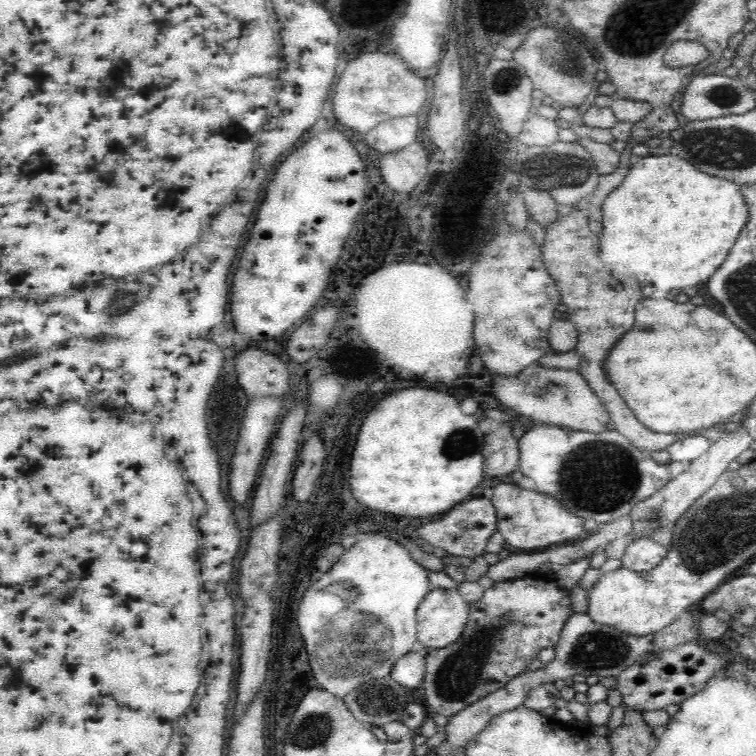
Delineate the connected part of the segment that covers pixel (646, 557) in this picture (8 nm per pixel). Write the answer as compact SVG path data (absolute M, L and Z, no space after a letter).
M637 537L632 540L621 558L621 566L632 569L634 572L646 572L656 568L668 554L669 548L649 537Z

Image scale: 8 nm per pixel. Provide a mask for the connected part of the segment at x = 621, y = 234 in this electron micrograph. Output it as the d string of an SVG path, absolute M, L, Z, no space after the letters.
M671 152L664 155L648 155L642 157L641 160L629 165L629 171L620 184L614 188L602 201L602 232L598 234L600 238L600 261L604 262L608 270L612 270L612 274L620 274L620 276L636 276L640 280L640 286L644 284L654 284L658 286L660 278L668 278L668 286L672 288L688 288L688 286L696 286L706 282L712 272L724 262L724 258L728 256L732 244L736 244L736 238L740 234L740 230L744 230L744 225L748 220L748 209L746 200L744 200L743 193L740 192L741 185L734 180L726 180L725 178L718 178L718 176L708 176L704 172L700 172L694 164L688 164L687 160L672 154Z

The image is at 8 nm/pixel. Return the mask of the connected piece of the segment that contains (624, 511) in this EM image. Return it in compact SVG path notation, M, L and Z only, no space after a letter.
M534 424L519 439L519 470L532 478L536 490L558 499L569 512L582 520L596 520L604 524L628 516L636 503L646 500L670 482L667 465L659 464L636 448L626 436L614 428L604 432L582 432L554 424Z

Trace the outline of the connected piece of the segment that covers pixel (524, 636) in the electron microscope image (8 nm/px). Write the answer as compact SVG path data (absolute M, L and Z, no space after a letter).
M532 574L495 582L494 586L484 591L478 602L469 603L467 625L459 638L447 647L430 650L425 656L425 675L421 682L425 692L425 706L434 713L450 718L469 704L498 691L509 680L528 671L528 665L536 660L541 650L555 646L561 628L572 613L570 593L558 586L556 581L539 580Z

